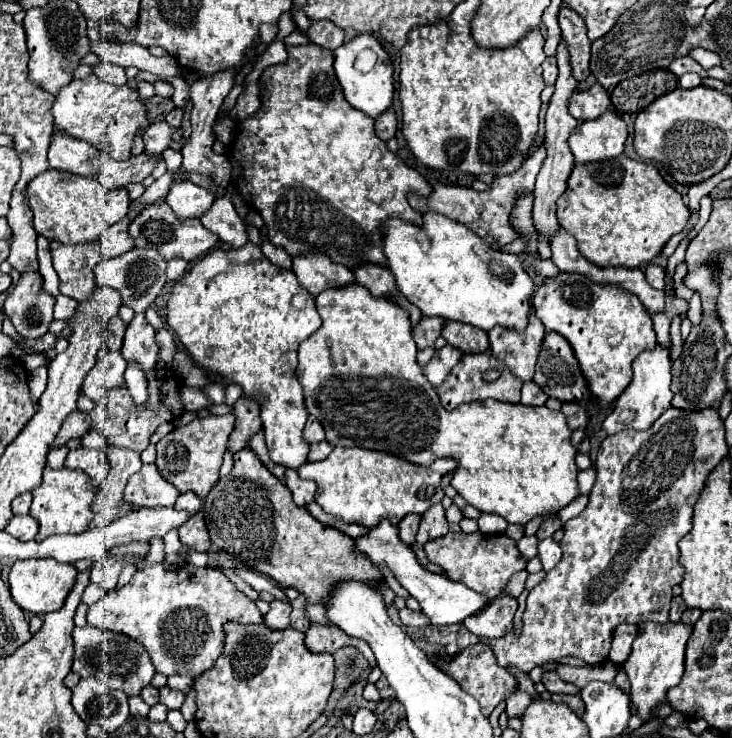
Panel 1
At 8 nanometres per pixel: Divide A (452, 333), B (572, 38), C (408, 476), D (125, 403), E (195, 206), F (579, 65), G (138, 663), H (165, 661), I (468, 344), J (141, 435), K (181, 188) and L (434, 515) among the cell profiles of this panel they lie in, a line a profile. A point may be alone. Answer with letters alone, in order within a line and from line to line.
A I
B F
C
D J
E K
G
H
L

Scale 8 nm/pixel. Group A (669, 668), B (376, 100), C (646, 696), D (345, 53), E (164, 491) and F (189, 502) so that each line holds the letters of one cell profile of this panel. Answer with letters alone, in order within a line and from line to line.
A C
B D
E
F

